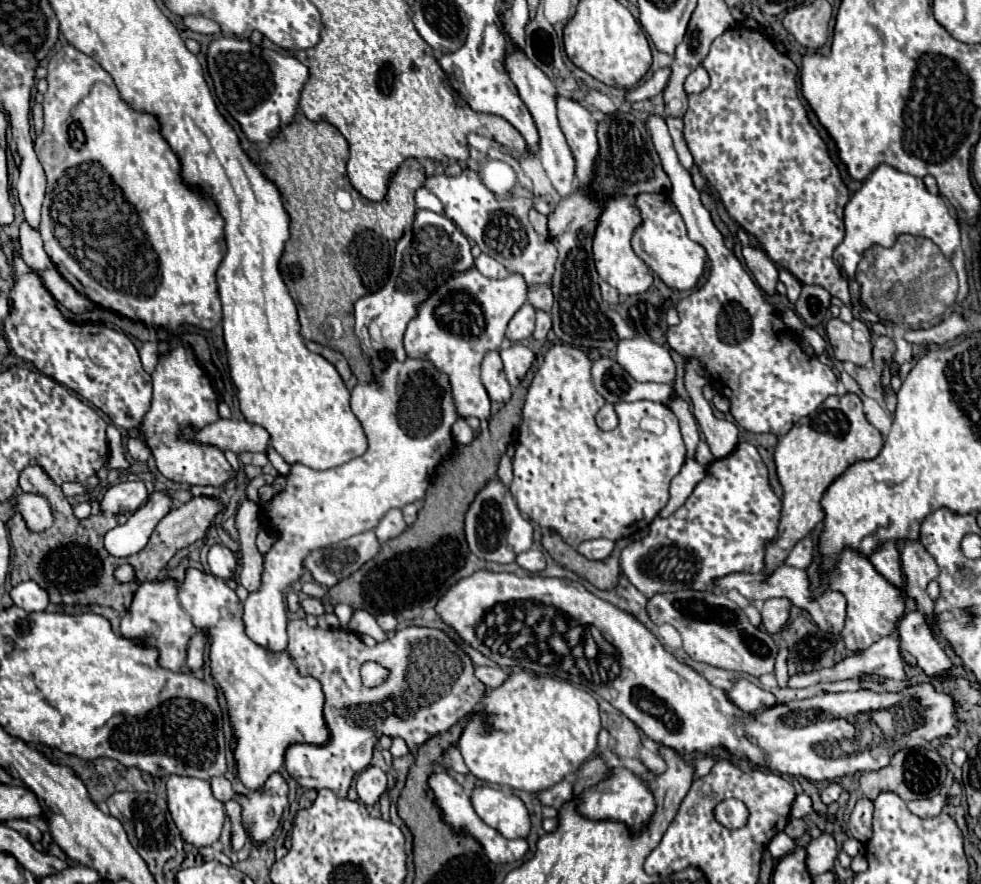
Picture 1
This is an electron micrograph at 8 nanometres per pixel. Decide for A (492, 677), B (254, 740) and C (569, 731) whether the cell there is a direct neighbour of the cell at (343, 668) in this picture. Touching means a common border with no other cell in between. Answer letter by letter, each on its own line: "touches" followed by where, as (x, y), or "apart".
A: touches (479, 679)
B: touches (323, 708)
C: touches (476, 705)

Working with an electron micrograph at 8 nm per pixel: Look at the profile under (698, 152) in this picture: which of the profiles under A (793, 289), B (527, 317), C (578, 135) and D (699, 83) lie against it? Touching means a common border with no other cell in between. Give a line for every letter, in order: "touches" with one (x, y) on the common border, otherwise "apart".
A: touches (793, 274)
B: apart
C: apart
D: touches (708, 84)

